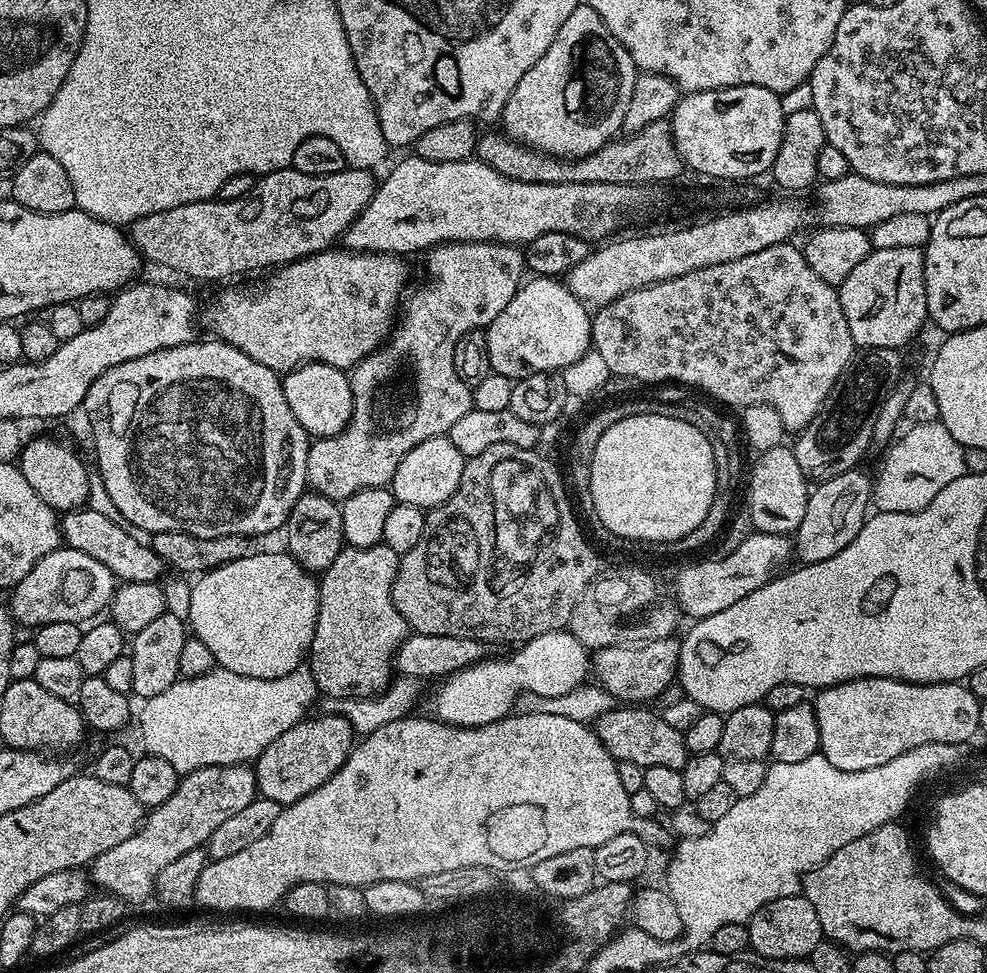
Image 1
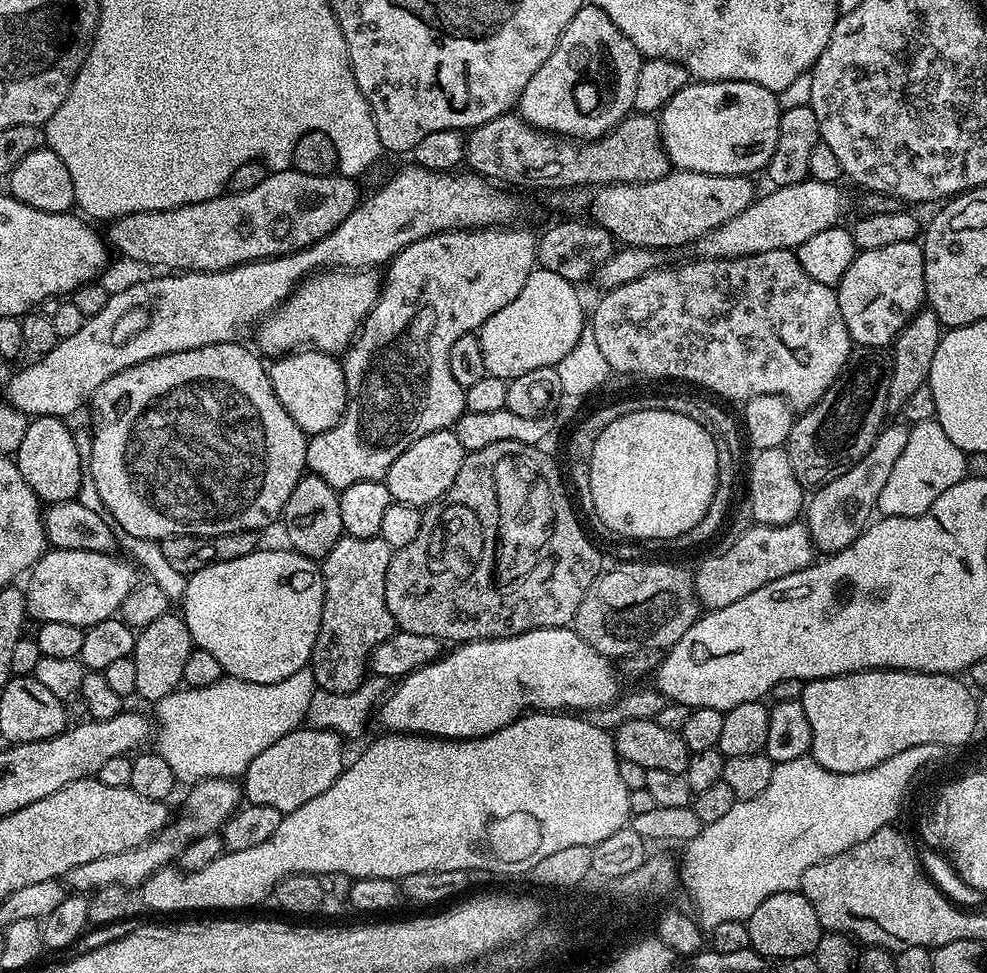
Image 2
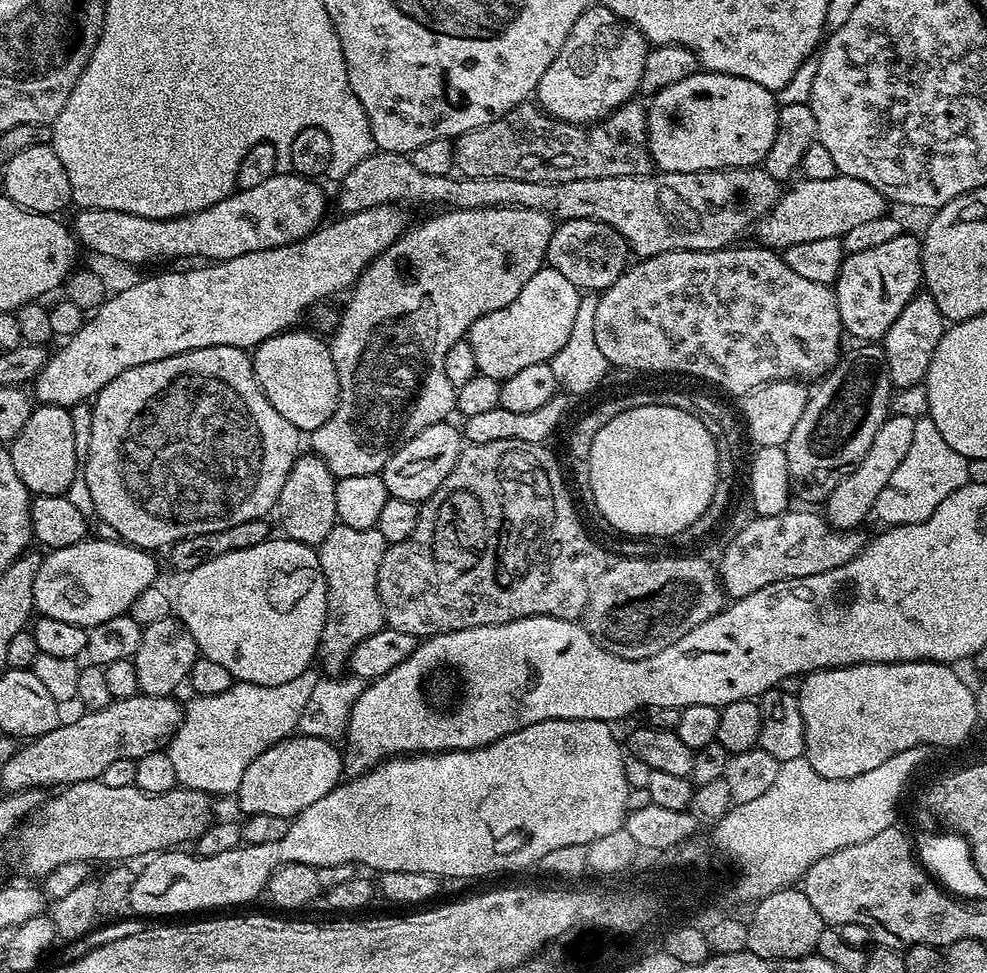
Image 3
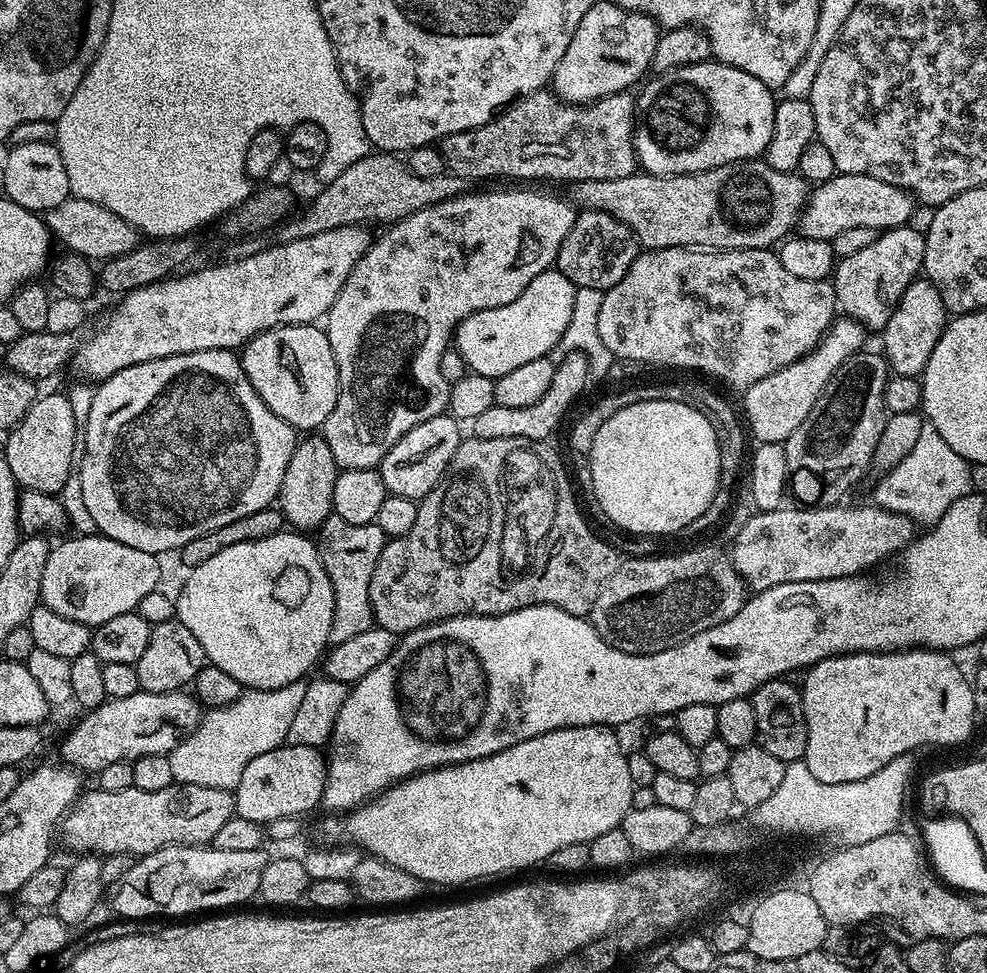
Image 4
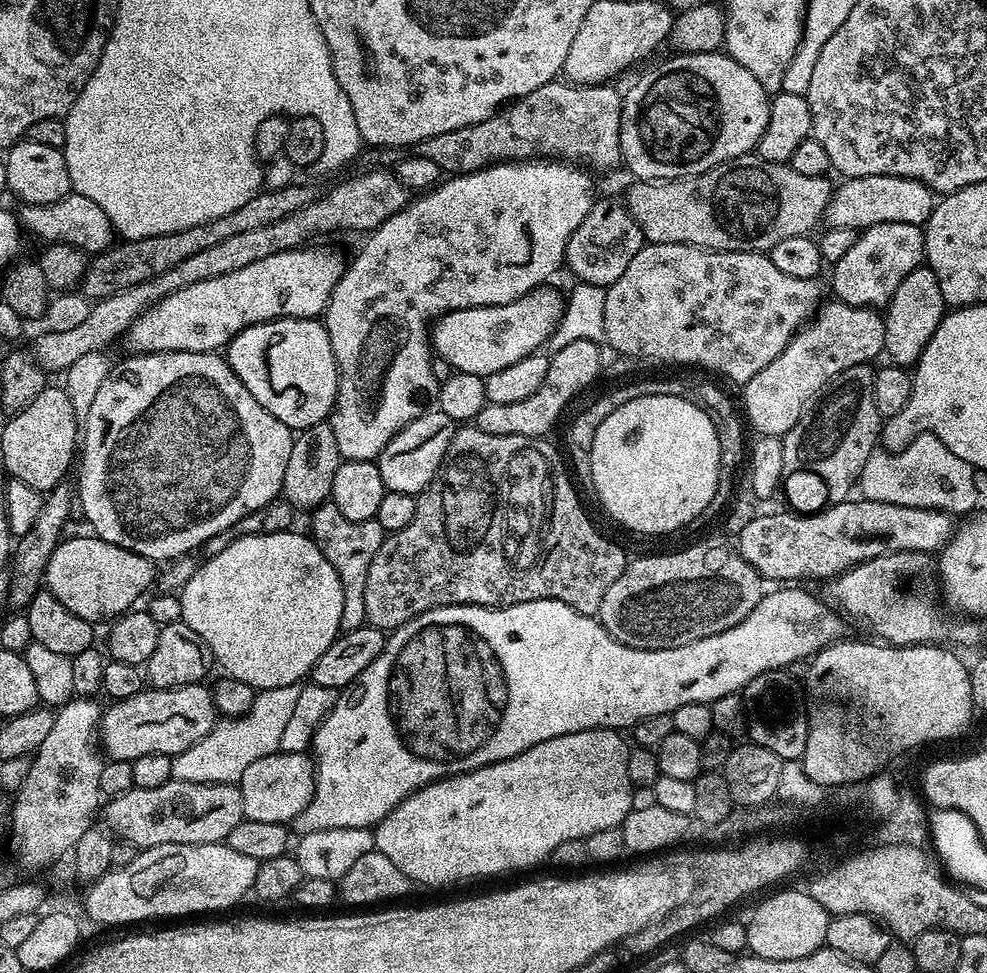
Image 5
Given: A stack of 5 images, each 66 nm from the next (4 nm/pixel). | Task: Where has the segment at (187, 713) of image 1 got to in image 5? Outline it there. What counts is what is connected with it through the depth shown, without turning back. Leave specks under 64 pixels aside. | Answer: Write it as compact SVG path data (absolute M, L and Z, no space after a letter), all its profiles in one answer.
M291 684L257 691L246 715L221 719L206 738L175 756L172 761L173 777L199 784L236 784L240 772L246 770L250 762L258 762L258 758L266 758L266 754L281 751L282 733L293 715L300 689L300 684Z

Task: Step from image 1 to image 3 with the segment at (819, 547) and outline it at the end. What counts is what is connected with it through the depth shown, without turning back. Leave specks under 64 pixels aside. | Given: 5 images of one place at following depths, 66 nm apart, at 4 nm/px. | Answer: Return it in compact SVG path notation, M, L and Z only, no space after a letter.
M892 416L885 420L878 434L874 434L874 442L870 442L870 450L866 450L864 459L856 465L849 476L842 478L842 482L834 486L826 501L826 519L833 528L856 530L861 527L860 523L870 516L875 509L878 494L882 494L890 474L898 470L898 462L902 462L902 458L906 458L906 453L910 451L913 423L910 418L901 416Z

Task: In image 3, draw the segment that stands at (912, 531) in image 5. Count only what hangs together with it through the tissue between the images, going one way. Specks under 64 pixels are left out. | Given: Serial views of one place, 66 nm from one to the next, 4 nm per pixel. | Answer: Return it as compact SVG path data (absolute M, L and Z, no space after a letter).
M789 510L773 516L756 516L734 542L723 545L724 553L718 559L720 584L732 600L740 600L774 582L826 574L826 570L850 562L863 550L863 531L833 528L816 510L804 511L808 512Z

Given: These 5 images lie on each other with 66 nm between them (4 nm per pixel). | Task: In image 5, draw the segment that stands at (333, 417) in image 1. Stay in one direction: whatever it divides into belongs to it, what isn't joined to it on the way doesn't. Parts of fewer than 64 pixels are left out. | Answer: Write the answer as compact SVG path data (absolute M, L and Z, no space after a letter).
M282 318L250 326L226 345L226 359L242 386L287 428L309 428L331 417L340 375L328 332L319 319Z

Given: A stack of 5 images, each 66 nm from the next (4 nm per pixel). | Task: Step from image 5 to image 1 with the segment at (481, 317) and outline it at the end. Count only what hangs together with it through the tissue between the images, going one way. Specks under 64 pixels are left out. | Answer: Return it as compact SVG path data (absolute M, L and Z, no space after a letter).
M532 276L506 302L506 310L489 324L488 353L494 372L513 382L539 372L560 372L592 348L592 316L567 283L551 276Z

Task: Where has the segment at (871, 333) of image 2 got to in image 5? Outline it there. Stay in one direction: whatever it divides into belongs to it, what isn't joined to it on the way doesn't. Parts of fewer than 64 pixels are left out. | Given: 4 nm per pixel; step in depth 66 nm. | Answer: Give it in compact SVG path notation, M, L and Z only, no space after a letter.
M882 222L878 226L870 226L863 229L854 246L850 246L850 250L831 265L835 299L852 306L883 309L890 298L894 298L894 290L898 290L902 278L924 263L924 230L921 225Z

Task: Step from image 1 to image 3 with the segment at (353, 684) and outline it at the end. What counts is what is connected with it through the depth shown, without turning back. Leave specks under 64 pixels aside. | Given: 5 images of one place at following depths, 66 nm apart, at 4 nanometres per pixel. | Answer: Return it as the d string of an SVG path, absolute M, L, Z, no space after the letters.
M336 523L330 530L330 534L326 534L326 538L320 545L318 545L318 551L320 554L320 565L322 566L322 574L326 578L326 626L322 626L322 638L320 639L320 650L318 653L318 664L321 664L325 668L324 672L329 677L339 677L341 673L348 667L348 659L350 654L354 650L354 646L358 646L358 642L362 642L362 638L370 638L370 634L378 634L378 630L385 627L384 622L384 607L382 602L378 598L378 566L382 566L382 558L386 554L388 549L388 543L386 538L382 538L382 534L379 530L371 528L370 530L354 530L354 526L346 526L342 523Z

